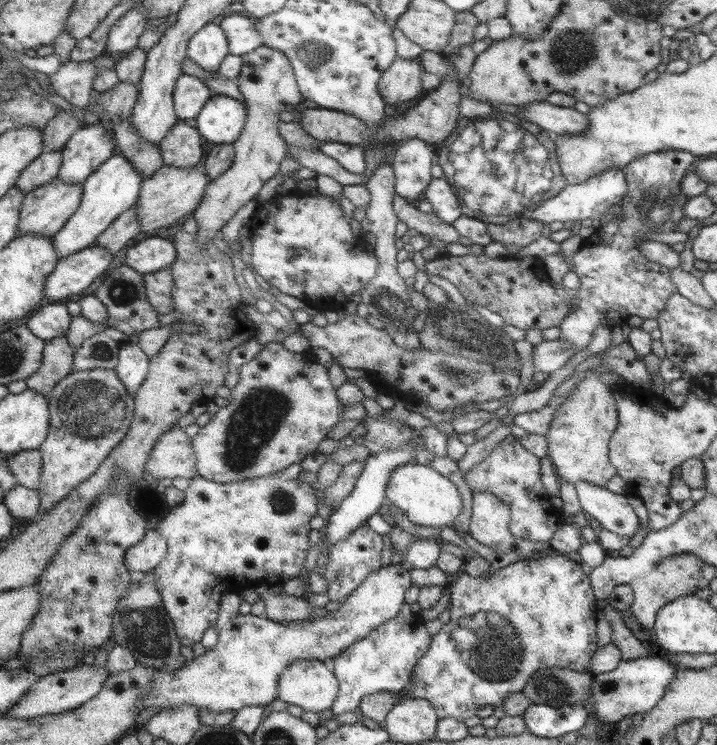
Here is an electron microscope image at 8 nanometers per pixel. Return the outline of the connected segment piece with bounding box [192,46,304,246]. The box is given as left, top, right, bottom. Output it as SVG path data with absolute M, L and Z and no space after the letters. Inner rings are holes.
M260 46L256 51L242 57L242 69L236 78L238 88L248 105L247 127L232 144L235 157L231 167L218 178L209 182L203 199L192 213L198 229L196 242L203 246L217 236L230 218L250 200L255 200L265 182L279 173L280 164L287 156L288 147L278 133L278 114L282 110L290 111L304 99L299 91L291 60L280 50Z

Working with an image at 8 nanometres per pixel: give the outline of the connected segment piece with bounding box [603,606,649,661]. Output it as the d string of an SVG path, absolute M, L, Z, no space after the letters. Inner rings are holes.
M607 606L603 610L603 614L604 618L610 622L610 626L612 626L612 643L620 649L624 661L649 656L646 647L624 624L622 612Z

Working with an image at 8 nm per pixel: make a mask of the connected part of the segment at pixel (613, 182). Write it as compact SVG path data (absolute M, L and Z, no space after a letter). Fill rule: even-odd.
M608 169L598 176L589 178L582 184L570 184L563 188L559 195L547 200L540 208L532 213L532 219L552 224L552 222L578 222L582 220L594 220L600 218L610 210L610 206L616 206L623 202L627 194L626 172L620 169Z

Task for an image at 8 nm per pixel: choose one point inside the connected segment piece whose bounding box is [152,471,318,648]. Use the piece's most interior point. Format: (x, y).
(259, 528)

